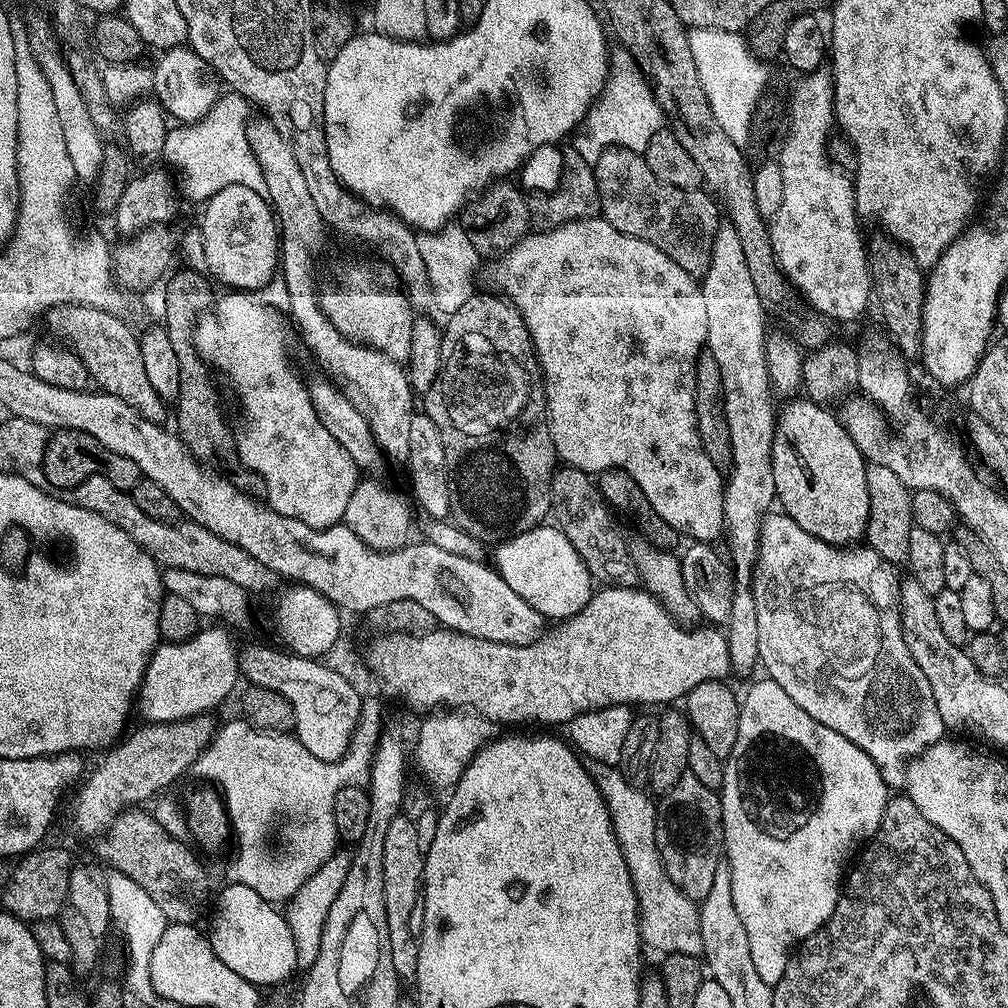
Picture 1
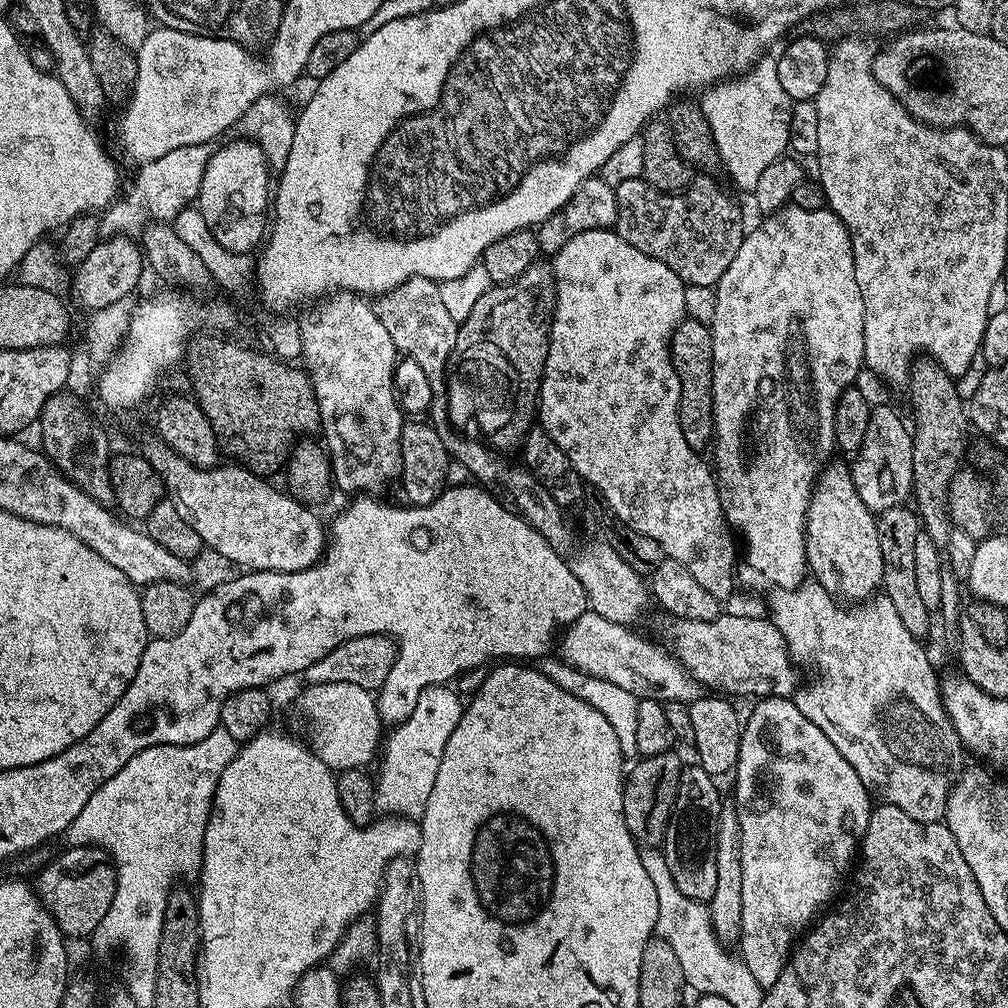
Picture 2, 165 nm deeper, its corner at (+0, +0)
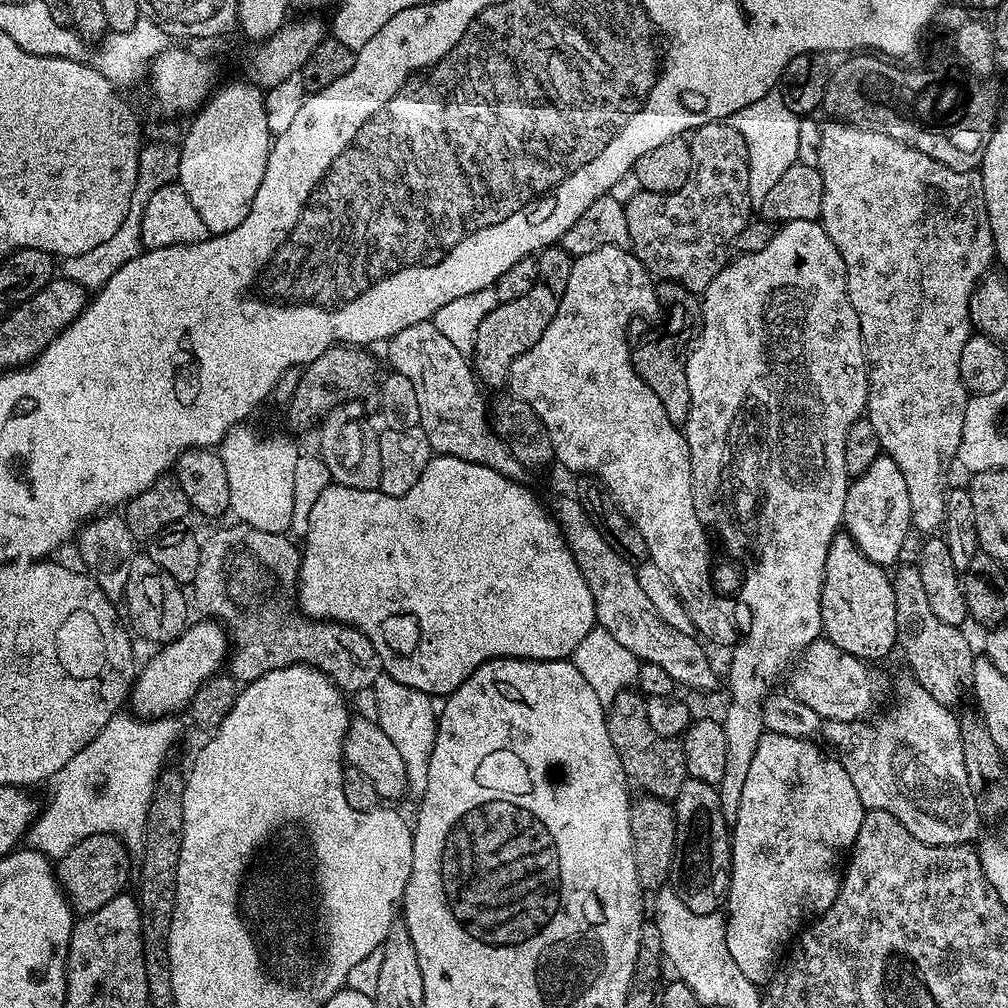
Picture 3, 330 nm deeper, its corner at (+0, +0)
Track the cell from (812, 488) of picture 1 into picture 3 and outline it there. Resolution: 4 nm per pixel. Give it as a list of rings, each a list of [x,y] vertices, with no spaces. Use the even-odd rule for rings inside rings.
[[[847,534],[836,535],[830,542],[830,554],[826,554],[822,582],[822,636],[834,642],[838,650],[846,650],[846,654],[854,654],[854,658],[865,662],[882,659],[898,644],[891,575],[885,565],[870,562]]]

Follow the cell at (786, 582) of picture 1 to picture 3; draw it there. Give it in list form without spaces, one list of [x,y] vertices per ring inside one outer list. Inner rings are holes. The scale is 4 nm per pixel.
[[[905,678],[896,688],[896,705],[885,716],[878,717],[879,715],[877,715],[875,717],[875,720],[877,719],[876,724],[871,724],[873,721],[868,718],[851,720],[850,722],[825,720],[822,724],[822,737],[824,736],[825,740],[823,740],[823,743],[829,749],[836,748],[832,750],[838,757],[840,765],[846,770],[846,774],[850,774],[850,782],[854,782],[854,790],[858,790],[858,798],[862,798],[865,809],[886,810],[886,814],[894,814],[894,818],[898,818],[898,822],[902,822],[902,826],[906,826],[906,830],[910,830],[910,834],[914,834],[914,838],[918,838],[918,842],[926,842],[930,846],[971,845],[981,835],[980,824],[982,825],[982,817],[976,810],[976,803],[970,790],[970,778],[966,778],[966,761],[962,759],[960,720],[952,712],[955,711],[949,705],[934,702],[934,698],[930,698],[930,694],[926,694],[926,690],[922,690],[922,686],[917,684],[915,680]]]

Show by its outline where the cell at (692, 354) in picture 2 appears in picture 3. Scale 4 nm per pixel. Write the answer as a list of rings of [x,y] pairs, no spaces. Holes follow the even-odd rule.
[[[660,282],[656,284],[656,302],[660,321],[649,332],[631,341],[632,365],[642,382],[654,390],[658,402],[662,402],[666,418],[683,426],[688,421],[692,405],[690,386],[686,386],[686,362],[690,345],[702,324],[702,300],[697,293],[686,290],[680,284]]]

